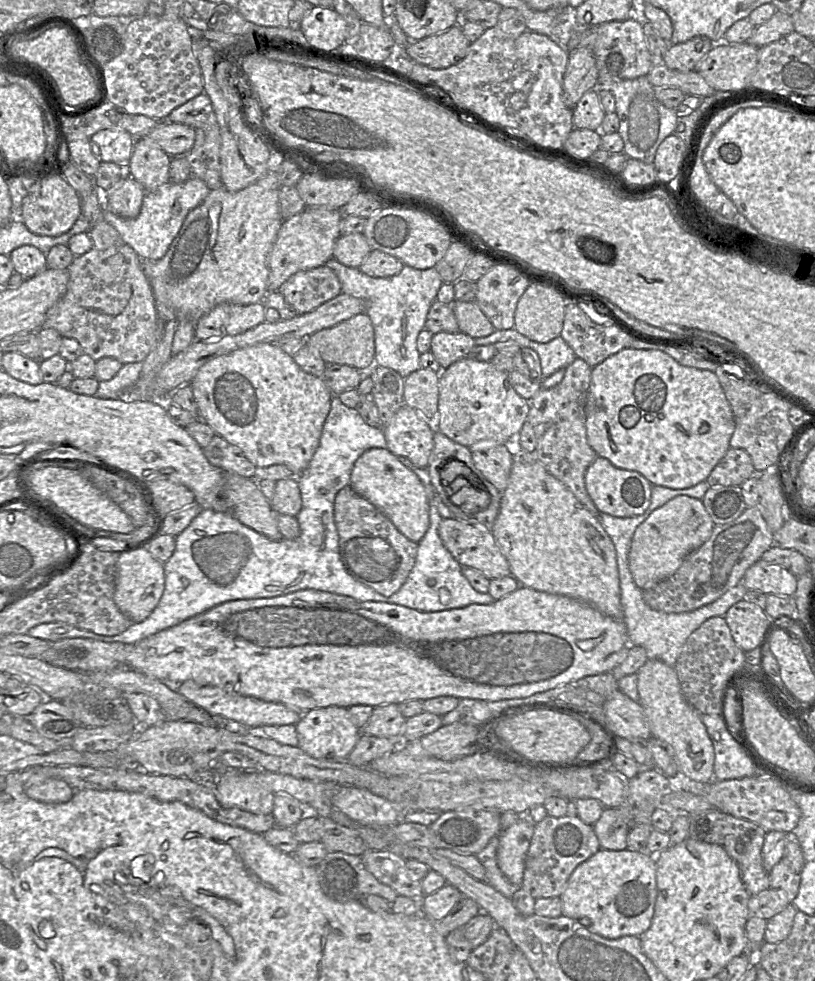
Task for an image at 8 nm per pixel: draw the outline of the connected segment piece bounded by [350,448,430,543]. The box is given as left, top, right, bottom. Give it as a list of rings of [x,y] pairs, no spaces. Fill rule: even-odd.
[[[371,448],[354,463],[350,486],[384,513],[397,530],[413,542],[420,542],[429,528],[429,502],[419,477],[387,448]]]

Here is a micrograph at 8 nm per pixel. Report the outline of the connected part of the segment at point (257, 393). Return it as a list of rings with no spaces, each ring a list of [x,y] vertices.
[[[261,343],[217,356],[205,363],[198,370],[190,384],[199,407],[200,419],[205,421],[217,435],[223,437],[230,444],[239,447],[249,461],[257,468],[282,464],[291,470],[294,477],[298,477],[308,467],[319,446],[323,425],[330,412],[331,401],[334,396],[321,377],[316,377],[302,370],[294,361],[293,357],[284,352],[276,343]]]

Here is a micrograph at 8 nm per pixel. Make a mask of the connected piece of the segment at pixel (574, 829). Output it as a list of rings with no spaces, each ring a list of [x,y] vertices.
[[[548,815],[535,824],[521,886],[534,899],[560,897],[576,867],[600,849],[593,825],[586,824],[578,816]]]

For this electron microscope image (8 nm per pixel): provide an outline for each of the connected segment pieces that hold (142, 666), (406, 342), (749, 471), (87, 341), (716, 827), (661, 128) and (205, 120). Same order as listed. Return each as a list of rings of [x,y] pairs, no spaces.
[[[518,586],[515,591],[490,604],[471,604],[464,608],[435,612],[422,612],[390,603],[360,602],[342,595],[305,589],[274,598],[228,601],[213,607],[176,626],[135,643],[133,652],[128,655],[127,666],[148,677],[172,685],[192,680],[202,686],[216,686],[243,696],[281,703],[293,711],[304,714],[313,709],[329,706],[349,708],[355,705],[369,705],[378,707],[385,704],[401,704],[410,700],[424,701],[439,696],[486,701],[527,698],[535,693],[542,693],[587,676],[611,672],[626,657],[627,646],[628,636],[622,619],[607,616],[579,600],[524,586]]]
[[[334,257],[326,264],[340,280],[342,293],[365,302],[365,313],[374,329],[375,364],[397,371],[404,379],[420,369],[420,353],[417,348],[419,333],[425,328],[427,315],[444,284],[435,267],[425,270],[404,265],[399,274],[389,277],[371,277],[359,268],[341,264]]]
[[[730,447],[706,481],[710,487],[740,486],[753,475],[755,469],[749,454],[743,449]]]
[[[127,244],[120,247],[110,247],[106,250],[97,250],[93,247],[83,255],[75,256],[67,269],[69,272],[69,281],[66,293],[47,311],[43,327],[57,330],[62,337],[76,339],[82,346],[84,353],[88,354],[95,361],[103,357],[112,357],[117,359],[122,364],[143,362],[157,341],[156,330],[158,315],[151,285],[141,270],[141,258],[137,255],[134,249]]]
[[[716,808],[703,812],[689,813],[688,837],[724,848],[739,867],[742,882],[750,895],[770,888],[769,872],[762,862],[762,847],[767,832],[757,824],[734,817]]]
[[[646,76],[622,80],[609,86],[598,86],[597,88],[608,89],[615,98],[615,112],[620,122],[617,132],[624,142],[623,153],[629,158],[646,164],[654,164],[659,145],[666,137],[675,132],[678,118],[676,110],[665,107],[657,100],[655,87],[650,84]]]
[[[205,93],[188,100],[170,112],[165,121],[185,124],[195,131],[194,145],[184,157],[187,159],[192,175],[203,180],[209,190],[223,187],[221,181],[220,147],[221,135],[215,112],[209,97]]]

